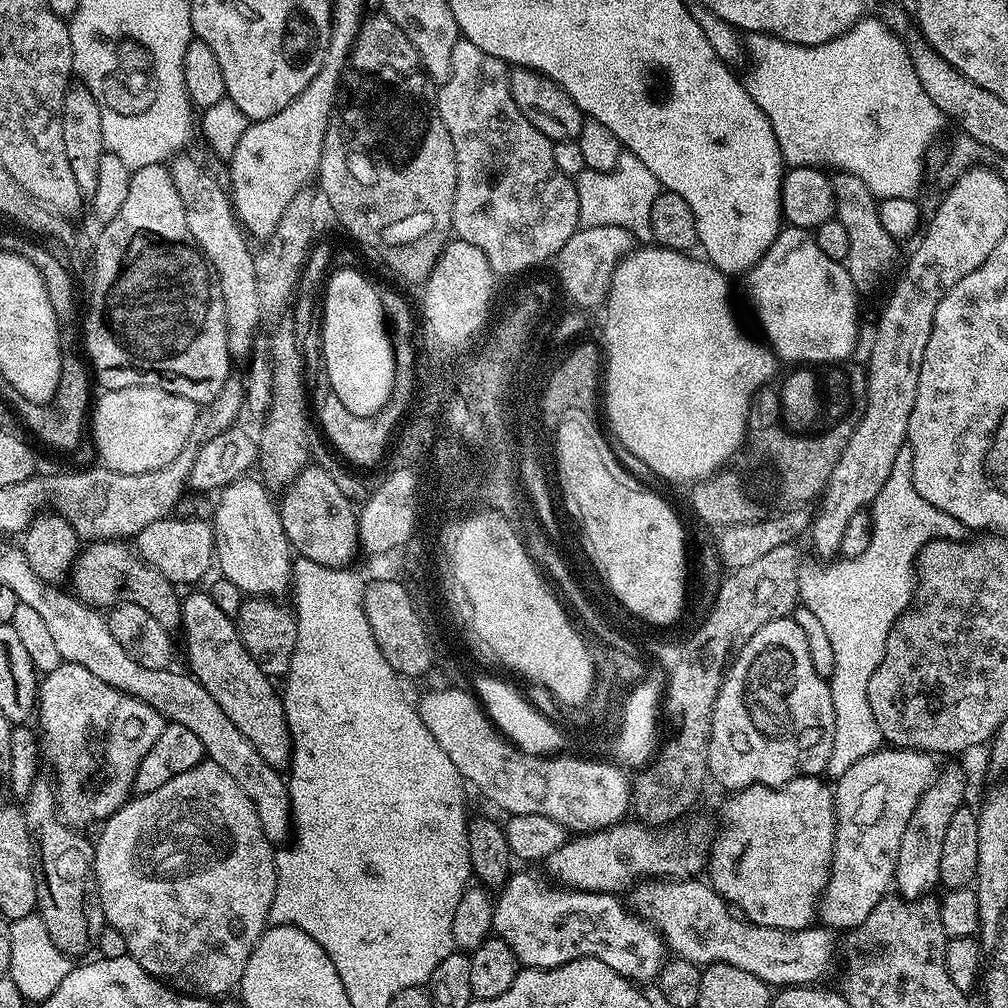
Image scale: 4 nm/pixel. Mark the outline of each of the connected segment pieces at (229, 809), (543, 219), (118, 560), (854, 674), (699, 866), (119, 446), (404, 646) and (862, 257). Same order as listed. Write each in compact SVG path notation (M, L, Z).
M207 758L201 760L198 766L186 770L186 774L178 774L170 778L170 782L158 786L158 790L150 790L133 795L127 804L123 804L109 820L103 821L99 829L100 837L95 837L94 866L92 873L96 875L96 898L104 915L107 927L118 930L122 938L126 938L128 955L133 956L156 980L162 981L175 992L183 992L185 996L201 998L217 998L223 992L237 987L242 978L242 970L246 970L246 962L250 962L250 954L254 946L262 938L264 929L269 927L268 915L270 902L274 902L276 889L276 852L271 840L266 838L262 830L262 822L256 813L256 807L242 794L242 786L222 770L214 761Z
M461 39L454 42L454 55L450 57L450 78L439 85L436 109L450 130L456 155L456 193L452 207L452 230L459 239L478 246L486 254L497 277L524 272L535 264L544 264L555 257L566 238L580 227L578 194L573 177L563 173L554 162L553 142L544 137L526 120L511 97L510 68L504 61L486 54L474 42Z
M100 540L85 545L72 565L71 584L76 598L87 606L112 608L118 604L138 605L169 634L177 633L181 629L183 599L177 594L177 587L152 564L141 560L139 552L127 541Z
M904 447L898 450L898 458L894 462L894 470L890 470L890 478L886 478L884 493L878 501L880 513L873 515L872 537L870 546L864 554L852 559L836 558L821 566L819 563L801 563L798 586L803 607L809 608L822 622L826 629L826 638L834 649L834 674L830 678L832 701L834 702L834 750L830 750L830 762L827 775L839 778L854 766L854 762L866 758L866 754L877 751L881 747L882 737L878 730L878 722L874 722L874 714L870 710L868 687L874 670L882 662L882 654L886 654L886 638L890 638L890 630L894 622L912 605L912 596L916 593L916 558L921 550L932 540L959 540L966 529L958 518L950 518L938 506L930 506L918 490L914 490L912 481L912 449Z
M695 816L663 828L654 828L641 822L621 822L613 828L573 835L562 847L554 850L554 854L548 856L547 875L552 875L551 879L565 888L610 893L641 878L699 877L705 871L708 853L712 850L714 827L706 817Z
M134 386L122 390L104 390L95 397L94 407L90 412L90 436L96 444L98 460L105 468L112 468L122 474L142 474L153 472L166 466L186 446L190 430L194 430L198 405L182 394L170 394L150 386Z
M376 580L365 587L364 613L366 622L370 622L374 642L378 642L378 650L382 650L386 662L390 662L401 677L405 672L411 672L414 678L420 678L428 664L427 644L408 603L411 594L407 587L403 588L396 580Z
M833 171L830 179L834 190L836 215L834 219L842 222L847 236L850 237L850 254L846 267L850 278L854 282L857 293L872 292L884 280L884 275L896 264L896 248L898 241L882 227L882 218L878 218L878 198L858 178L849 172Z

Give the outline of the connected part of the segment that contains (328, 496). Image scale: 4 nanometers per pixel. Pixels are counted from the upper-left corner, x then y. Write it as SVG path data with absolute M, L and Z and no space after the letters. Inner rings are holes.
M309 466L294 478L289 488L285 488L278 500L280 517L282 518L282 530L286 530L288 543L299 555L310 558L310 562L318 562L322 566L348 566L355 558L356 552L361 551L360 525L358 523L358 512L353 501L348 500L342 491L338 490L334 478L326 474L326 470Z

